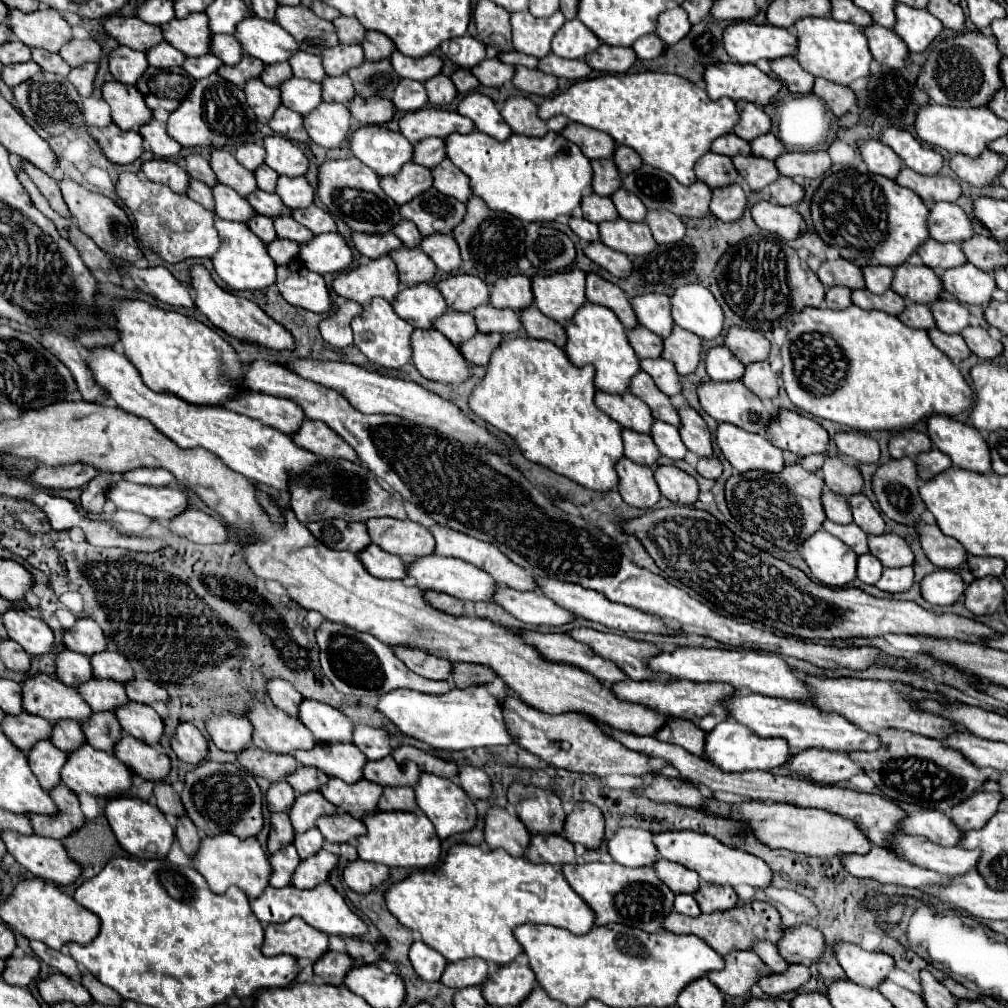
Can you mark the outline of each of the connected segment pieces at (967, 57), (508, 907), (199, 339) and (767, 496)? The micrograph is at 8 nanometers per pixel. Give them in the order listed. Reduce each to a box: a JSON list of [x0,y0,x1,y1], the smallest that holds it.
[[917,33,1003,107],[385,845,595,965],[113,299,241,405],[725,463,827,551]]

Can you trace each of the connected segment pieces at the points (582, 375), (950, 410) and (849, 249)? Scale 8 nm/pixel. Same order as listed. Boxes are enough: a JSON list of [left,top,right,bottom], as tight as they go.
[[469,339,623,491],[781,305,973,433],[811,169,929,267]]

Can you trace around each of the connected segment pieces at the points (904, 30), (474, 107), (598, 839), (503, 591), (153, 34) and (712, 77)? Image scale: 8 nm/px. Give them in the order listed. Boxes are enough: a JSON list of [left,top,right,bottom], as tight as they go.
[[893,3,945,53],[457,93,513,141],[563,803,605,849],[493,587,575,625],[105,15,165,51],[705,63,781,107]]

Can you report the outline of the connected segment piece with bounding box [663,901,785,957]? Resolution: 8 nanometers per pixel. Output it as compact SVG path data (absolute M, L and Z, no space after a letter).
M751 901L751 903L747 903L743 907L735 907L731 911L717 911L717 913L699 915L699 917L687 917L687 915L673 911L665 917L663 927L675 935L697 935L723 957L727 957L731 951L747 951L757 941L777 943L781 939L781 935L785 933L779 911L765 901Z

